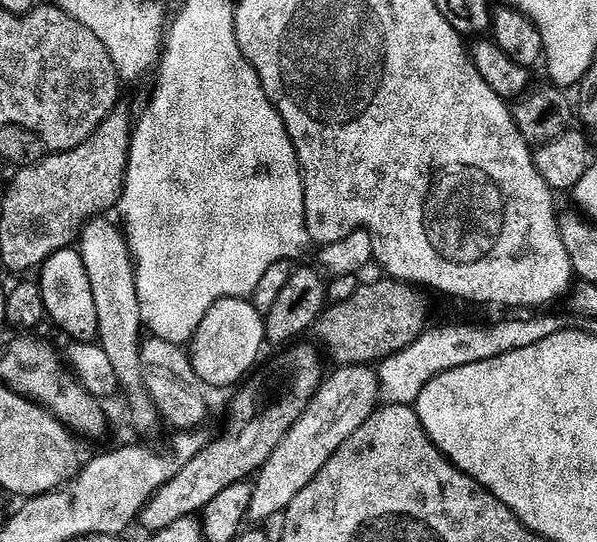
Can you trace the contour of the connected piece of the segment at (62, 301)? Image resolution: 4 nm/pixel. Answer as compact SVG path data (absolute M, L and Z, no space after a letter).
M74 247L61 249L45 261L40 267L40 274L38 282L44 295L49 320L60 326L73 342L95 342L98 338L99 319L81 252Z

